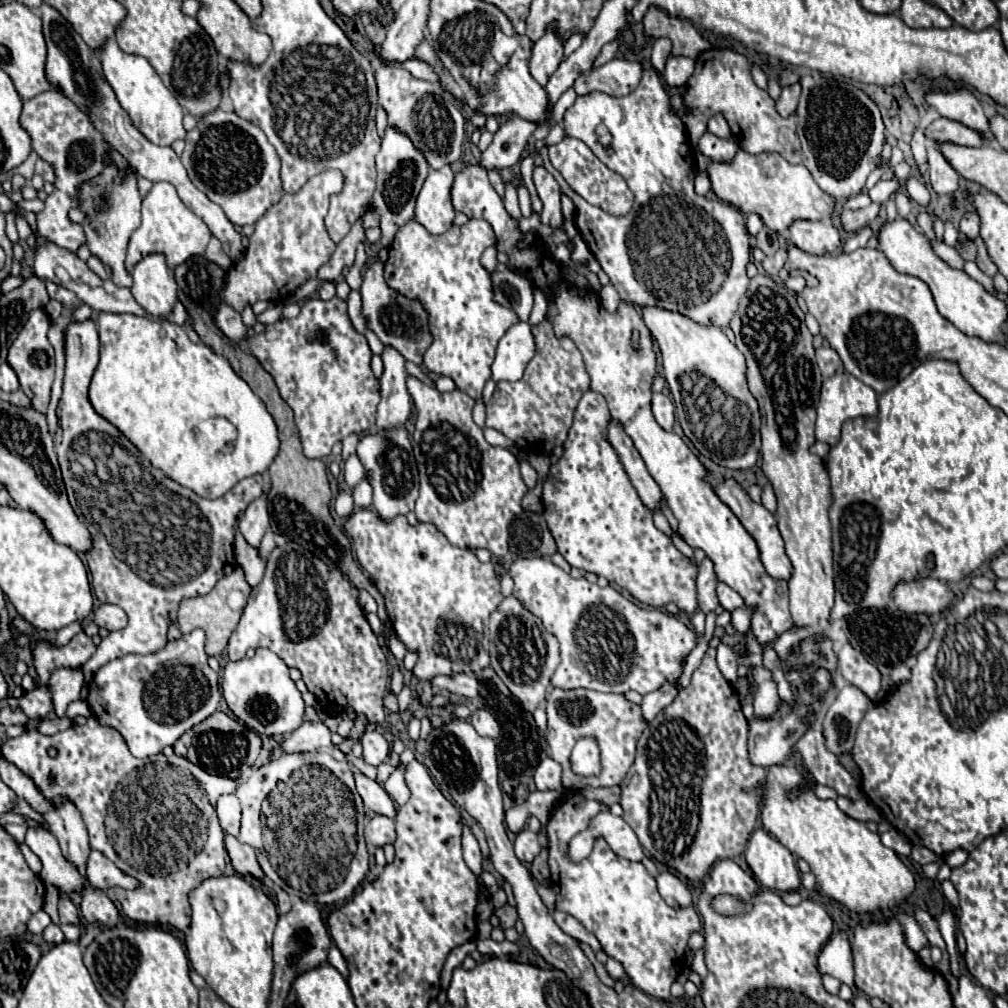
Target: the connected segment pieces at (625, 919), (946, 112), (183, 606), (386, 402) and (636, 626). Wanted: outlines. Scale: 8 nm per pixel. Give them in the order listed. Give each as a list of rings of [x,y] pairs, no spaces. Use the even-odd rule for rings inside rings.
[[[571,791],[551,813],[547,837],[551,883],[559,885],[555,907],[573,915],[587,931],[591,931],[603,945],[603,951],[623,963],[625,973],[635,987],[651,997],[669,999],[669,987],[679,975],[687,939],[693,931],[701,931],[699,915],[693,907],[669,907],[661,899],[657,883],[643,863],[633,863],[615,855],[601,837],[595,839],[593,851],[587,859],[573,863],[565,857],[565,845],[569,845],[569,839],[585,831],[591,819],[605,809],[607,807],[601,801],[591,801],[579,791]]]
[[[959,89],[953,93],[929,93],[927,103],[939,111],[941,117],[953,119],[965,127],[971,127],[983,135],[987,143],[993,143],[995,137],[989,129],[989,119],[983,113],[981,103],[973,97],[971,91]]]
[[[241,567],[233,569],[231,575],[225,575],[223,579],[219,579],[219,583],[213,587],[211,593],[203,595],[203,597],[195,597],[195,599],[183,599],[179,603],[177,625],[179,625],[181,633],[189,633],[197,627],[203,629],[207,633],[207,655],[221,655],[227,647],[227,641],[229,641],[233,629],[239,623],[239,617],[249,599],[249,593],[251,593],[251,587],[245,581],[243,569]]]
[[[385,345],[381,359],[385,369],[379,377],[381,403],[377,407],[377,427],[395,427],[395,423],[405,425],[411,411],[411,395],[405,385],[405,357],[391,345]]]
[[[533,557],[533,559],[517,559],[509,569],[515,589],[513,595],[533,613],[537,615],[547,631],[551,631],[561,643],[561,663],[553,675],[553,685],[563,689],[595,689],[603,693],[627,693],[637,691],[647,695],[659,689],[665,681],[677,681],[683,665],[681,659],[691,653],[697,645],[697,635],[677,617],[663,613],[661,609],[645,609],[625,599],[611,585],[599,587],[587,579],[573,579],[561,567],[553,565],[549,557]]]

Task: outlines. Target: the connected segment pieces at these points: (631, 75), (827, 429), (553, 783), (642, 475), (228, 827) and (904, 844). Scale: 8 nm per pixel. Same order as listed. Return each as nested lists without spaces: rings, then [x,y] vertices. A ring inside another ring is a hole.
[[[611,59],[609,63],[585,71],[573,85],[577,95],[587,95],[591,91],[603,91],[607,95],[623,97],[635,91],[643,75],[643,65],[629,59]]]
[[[835,373],[831,379],[823,381],[821,387],[821,401],[817,407],[817,425],[815,425],[815,437],[819,441],[829,443],[830,447],[835,447],[841,435],[841,425],[847,419],[853,417],[871,417],[877,415],[877,395],[871,387],[867,387],[863,381],[853,377],[851,373]]]
[[[545,757],[537,769],[535,769],[535,787],[539,791],[553,791],[553,789],[561,789],[561,767],[557,761],[553,761],[551,757]]]
[[[611,421],[609,427],[607,427],[607,439],[615,447],[615,451],[621,459],[633,487],[637,489],[639,499],[643,501],[643,505],[649,511],[659,509],[663,493],[661,493],[659,485],[655,483],[655,479],[649,475],[643,459],[639,459],[639,453],[635,451],[635,445],[631,443],[631,437],[623,431],[623,427],[619,427],[619,423]]]
[[[221,795],[217,799],[217,815],[221,821],[221,827],[229,835],[239,835],[239,819],[241,819],[241,805],[235,795]]]
[[[895,828],[881,834],[880,839],[883,845],[893,849],[898,855],[910,856],[912,849],[910,841]]]

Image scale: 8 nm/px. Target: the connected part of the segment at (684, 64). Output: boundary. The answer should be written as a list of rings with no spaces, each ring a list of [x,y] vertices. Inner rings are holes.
[[[669,55],[667,57],[667,63],[665,63],[665,71],[663,71],[663,79],[667,85],[683,85],[687,83],[687,79],[691,77],[691,71],[695,67],[695,61],[689,59],[689,57],[677,57],[675,55]]]

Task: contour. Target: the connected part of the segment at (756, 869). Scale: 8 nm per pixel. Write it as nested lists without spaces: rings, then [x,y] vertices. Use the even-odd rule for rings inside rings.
[[[765,829],[753,831],[745,859],[753,875],[765,889],[795,891],[801,885],[795,857]]]

